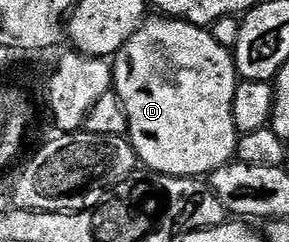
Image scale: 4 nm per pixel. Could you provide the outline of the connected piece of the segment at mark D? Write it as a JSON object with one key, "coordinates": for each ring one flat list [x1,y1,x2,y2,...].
{"coordinates":[[170,16,148,17,139,25,137,32,133,32,133,36,129,36,127,43,122,46,119,53,114,55,113,58,113,93,121,100,121,104,125,110,125,116,127,117,126,137,135,150,136,159,142,165,144,162,147,165,144,167,148,171,157,174,168,174,169,176,177,176,178,178,208,176,215,169,221,168,236,157,237,147,241,137,233,124,233,96,235,95,236,85,237,75,235,73,235,59,232,51,221,48,221,44,217,44,217,40,213,40,210,29,194,26,192,22,185,22]]}

